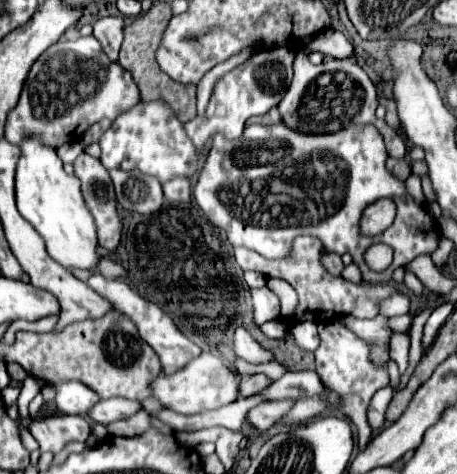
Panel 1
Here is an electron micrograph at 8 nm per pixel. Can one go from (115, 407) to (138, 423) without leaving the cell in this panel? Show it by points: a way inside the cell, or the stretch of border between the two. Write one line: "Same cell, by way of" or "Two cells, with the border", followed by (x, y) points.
Two cells, with the border (105, 425), (120, 420), (128, 419), (130, 418), (130, 416), (133, 416), (134, 414), (141, 412), (143, 409)

